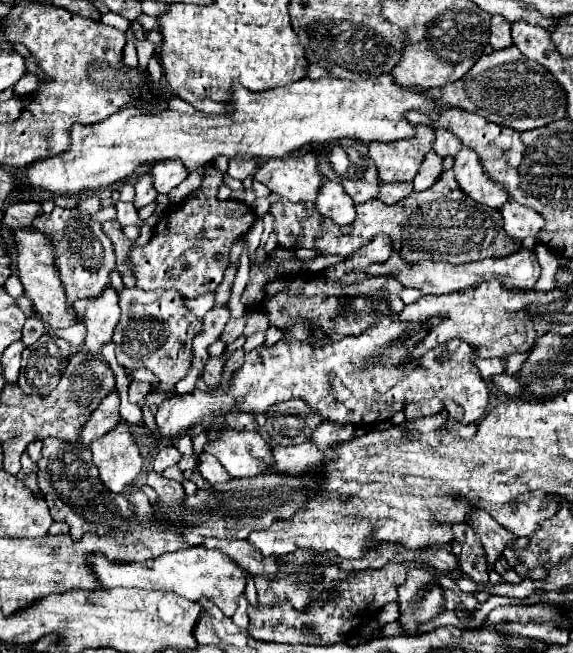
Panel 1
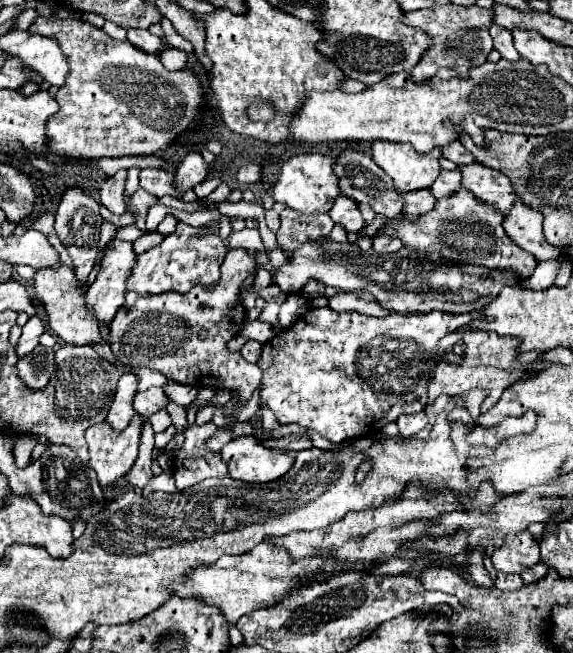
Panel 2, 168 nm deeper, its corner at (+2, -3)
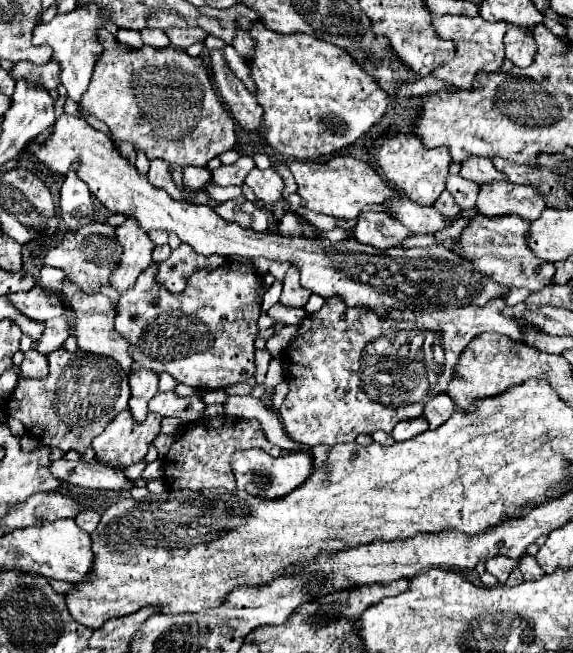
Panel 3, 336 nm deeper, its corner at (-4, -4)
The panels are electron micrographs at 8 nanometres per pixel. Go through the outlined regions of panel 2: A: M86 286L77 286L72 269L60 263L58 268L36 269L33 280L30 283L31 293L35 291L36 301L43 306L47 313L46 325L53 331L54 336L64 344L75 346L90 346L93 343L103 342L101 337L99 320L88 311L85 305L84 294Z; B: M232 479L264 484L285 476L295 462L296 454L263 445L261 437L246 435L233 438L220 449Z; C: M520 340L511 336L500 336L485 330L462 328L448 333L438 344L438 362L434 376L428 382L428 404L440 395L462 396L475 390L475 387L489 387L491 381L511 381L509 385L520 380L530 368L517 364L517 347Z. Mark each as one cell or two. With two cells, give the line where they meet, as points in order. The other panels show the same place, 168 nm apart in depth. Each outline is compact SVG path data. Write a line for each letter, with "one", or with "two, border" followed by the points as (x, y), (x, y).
A: one
B: one
C: one

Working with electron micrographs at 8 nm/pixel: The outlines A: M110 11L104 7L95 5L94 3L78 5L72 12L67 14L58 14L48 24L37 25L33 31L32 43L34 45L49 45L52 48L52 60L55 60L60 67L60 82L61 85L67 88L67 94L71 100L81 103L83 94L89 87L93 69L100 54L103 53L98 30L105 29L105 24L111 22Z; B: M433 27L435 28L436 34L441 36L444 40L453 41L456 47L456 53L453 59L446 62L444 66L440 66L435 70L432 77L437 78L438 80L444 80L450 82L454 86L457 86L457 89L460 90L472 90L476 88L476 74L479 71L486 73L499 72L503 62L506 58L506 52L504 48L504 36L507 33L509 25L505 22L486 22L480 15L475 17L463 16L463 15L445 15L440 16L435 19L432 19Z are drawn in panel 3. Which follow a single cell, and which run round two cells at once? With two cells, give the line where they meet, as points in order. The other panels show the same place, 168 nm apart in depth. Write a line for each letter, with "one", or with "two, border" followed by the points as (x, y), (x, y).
A: one
B: one

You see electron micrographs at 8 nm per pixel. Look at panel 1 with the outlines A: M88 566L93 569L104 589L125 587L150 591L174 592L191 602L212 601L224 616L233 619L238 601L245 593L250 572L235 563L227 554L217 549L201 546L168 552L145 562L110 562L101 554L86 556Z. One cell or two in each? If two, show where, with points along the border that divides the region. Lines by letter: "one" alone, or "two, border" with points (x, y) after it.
A: one

